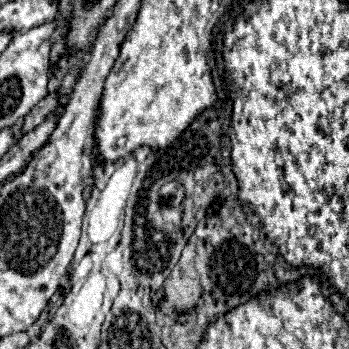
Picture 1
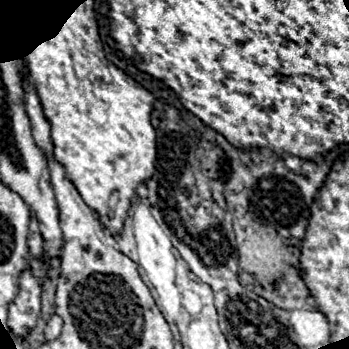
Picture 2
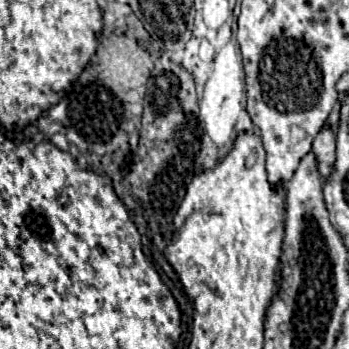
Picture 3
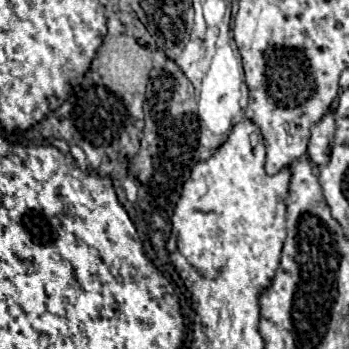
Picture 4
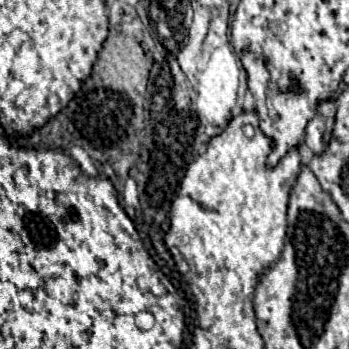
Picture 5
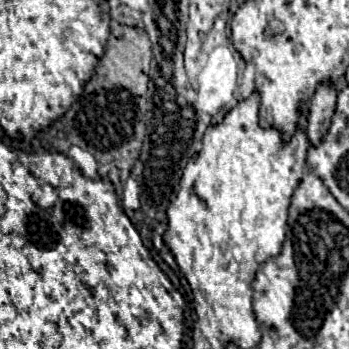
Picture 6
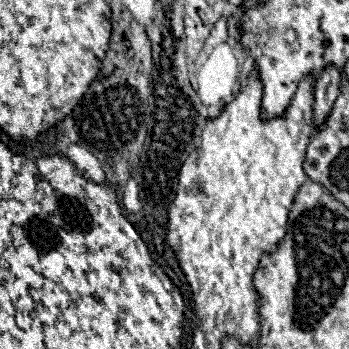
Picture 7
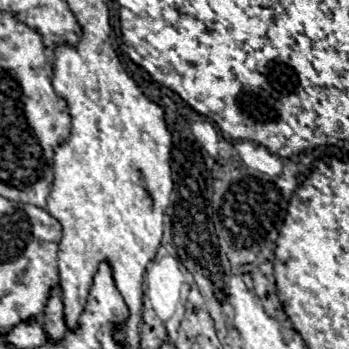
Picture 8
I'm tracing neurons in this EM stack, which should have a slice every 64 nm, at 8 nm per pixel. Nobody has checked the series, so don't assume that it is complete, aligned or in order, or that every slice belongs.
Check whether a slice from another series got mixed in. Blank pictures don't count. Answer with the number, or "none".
none

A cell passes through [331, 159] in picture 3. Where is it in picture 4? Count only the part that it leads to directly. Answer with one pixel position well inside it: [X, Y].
[320, 152]

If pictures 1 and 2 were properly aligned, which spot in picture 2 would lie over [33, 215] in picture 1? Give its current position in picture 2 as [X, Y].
[99, 301]

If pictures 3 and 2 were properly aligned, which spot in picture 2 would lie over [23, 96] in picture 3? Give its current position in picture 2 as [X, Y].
[345, 186]

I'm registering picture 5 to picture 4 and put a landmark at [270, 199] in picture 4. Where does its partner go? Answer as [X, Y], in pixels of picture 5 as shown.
[270, 199]

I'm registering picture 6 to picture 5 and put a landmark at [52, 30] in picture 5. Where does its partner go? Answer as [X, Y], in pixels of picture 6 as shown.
[52, 30]

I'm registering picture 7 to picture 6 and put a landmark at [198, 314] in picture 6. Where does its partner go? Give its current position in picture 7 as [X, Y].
[198, 314]

